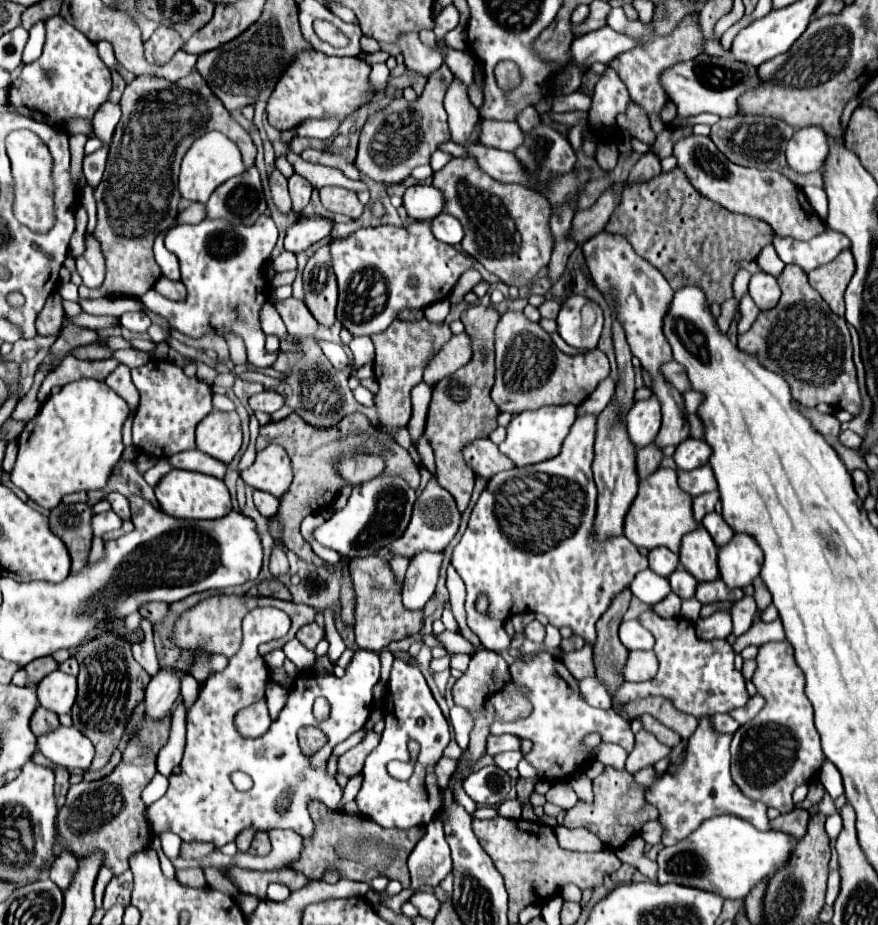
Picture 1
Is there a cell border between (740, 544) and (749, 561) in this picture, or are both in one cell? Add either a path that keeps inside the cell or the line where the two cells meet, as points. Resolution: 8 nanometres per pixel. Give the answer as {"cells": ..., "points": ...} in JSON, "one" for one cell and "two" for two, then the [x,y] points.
{"cells":"one","points":[[746,563]]}

